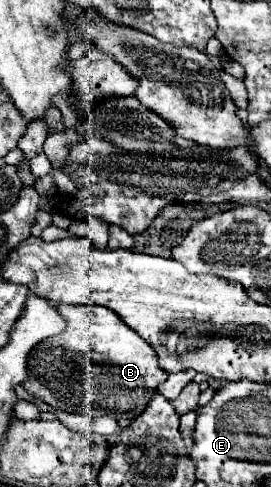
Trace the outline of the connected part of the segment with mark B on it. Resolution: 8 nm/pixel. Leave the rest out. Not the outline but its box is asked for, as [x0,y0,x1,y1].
[24,305,168,425]

